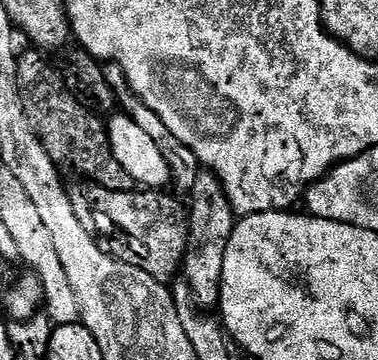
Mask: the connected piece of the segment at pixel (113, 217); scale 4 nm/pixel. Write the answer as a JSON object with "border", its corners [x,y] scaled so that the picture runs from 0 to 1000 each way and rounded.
{"border":[[[238,503],[209,522],[190,517],[183,539],[193,592],[204,592],[204,614],[225,625],[262,669],[262,686],[304,719],[328,719],[341,736],[373,744],[394,769],[423,781],[452,781],[476,761],[484,717],[495,711],[495,578],[471,564],[431,525],[360,525],[352,531],[291,531]]]}

